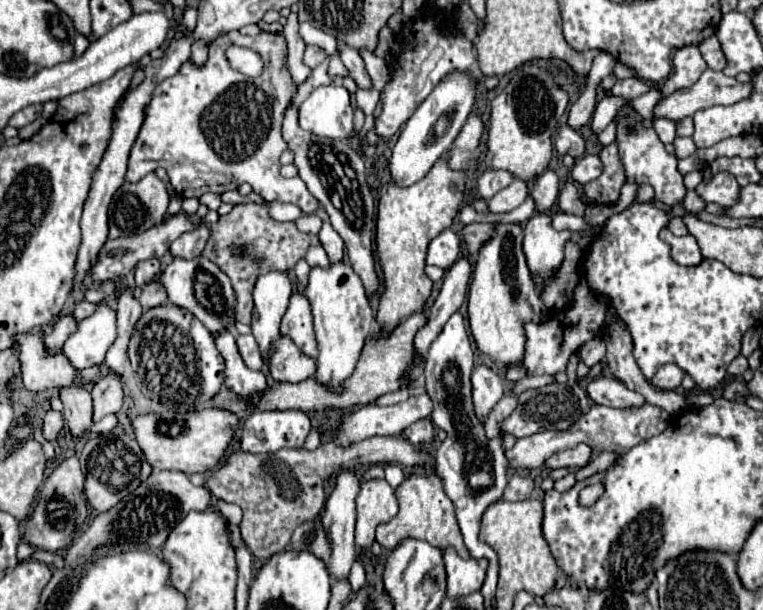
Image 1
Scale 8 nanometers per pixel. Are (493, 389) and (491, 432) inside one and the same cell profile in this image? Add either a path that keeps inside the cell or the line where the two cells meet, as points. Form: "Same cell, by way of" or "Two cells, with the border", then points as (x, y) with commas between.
Two cells, with the border (484, 425), (487, 420), (487, 415), (490, 415), (490, 412), (496, 407), (496, 404), (498, 404), (498, 402), (502, 399), (502, 396), (506, 392)

